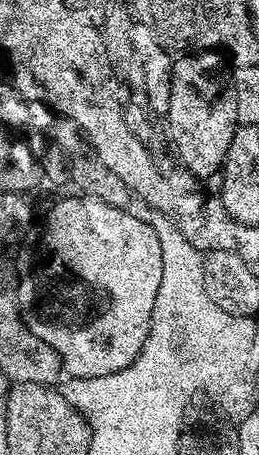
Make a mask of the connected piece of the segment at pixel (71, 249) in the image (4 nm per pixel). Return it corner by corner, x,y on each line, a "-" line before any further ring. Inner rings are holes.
81,194
71,195
71,200
62,200
46,217
42,220
42,241
38,244
38,249
35,250
34,256
30,252
22,252
16,256
16,263
18,265
18,310
22,315
22,320
26,324
28,330
36,338
40,338
40,342
46,342
52,350
56,350
56,354
62,358
62,370
67,377
70,378
104,378
104,374
116,374
120,370
124,370
131,364
139,354
142,353
144,342
150,336
150,319
152,318
152,310
156,306
156,290
160,290
160,270
162,263
160,262
160,238
156,238
156,230
150,223
146,221
141,215
133,216
133,211
124,208
113,208
99,200
91,200

